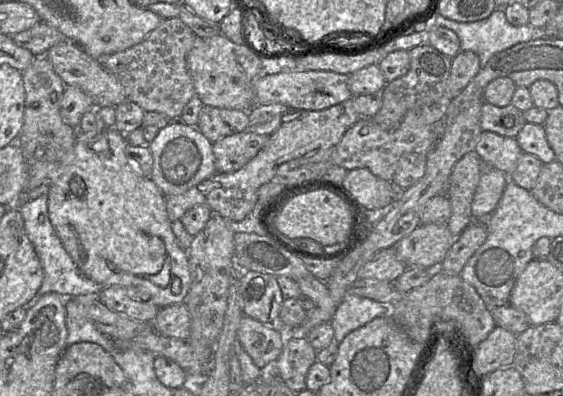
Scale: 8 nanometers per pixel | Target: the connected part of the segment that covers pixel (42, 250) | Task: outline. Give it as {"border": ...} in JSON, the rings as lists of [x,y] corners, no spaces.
{"border":[[[42,195],[33,200],[22,200],[16,206],[23,217],[26,234],[43,268],[43,281],[34,300],[38,300],[42,295],[50,292],[57,293],[62,297],[98,294],[103,287],[83,274],[63,247],[50,222],[47,202],[48,196]]]}

